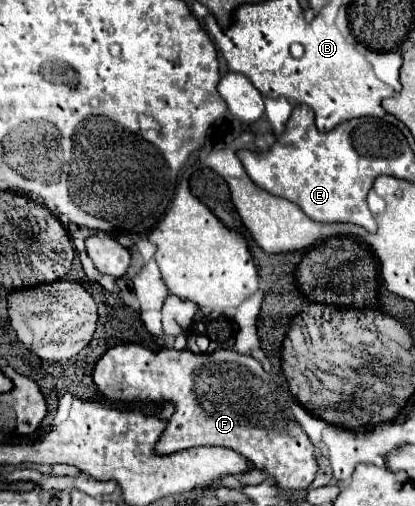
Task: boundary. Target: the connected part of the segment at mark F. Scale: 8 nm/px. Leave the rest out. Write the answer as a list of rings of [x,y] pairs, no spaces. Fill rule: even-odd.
[[[119,344],[109,348],[95,364],[93,380],[99,392],[115,402],[173,402],[175,414],[167,422],[161,438],[155,444],[155,452],[159,456],[173,454],[193,446],[225,446],[247,458],[253,468],[267,472],[277,488],[289,490],[305,490],[311,486],[317,474],[317,456],[315,448],[295,420],[287,400],[279,392],[275,380],[263,366],[247,354],[239,354],[231,348],[219,348],[215,352],[195,354],[191,350],[149,350],[141,344]]]

